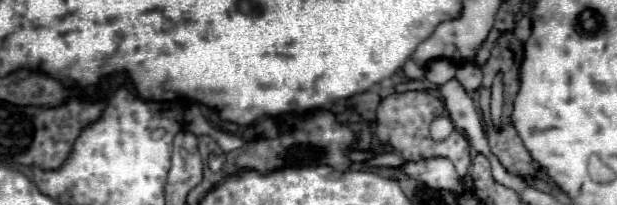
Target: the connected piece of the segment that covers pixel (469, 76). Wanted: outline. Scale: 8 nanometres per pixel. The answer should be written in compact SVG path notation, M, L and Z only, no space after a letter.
M463 63L457 69L457 81L465 87L465 91L475 91L481 85L481 67L477 63Z

